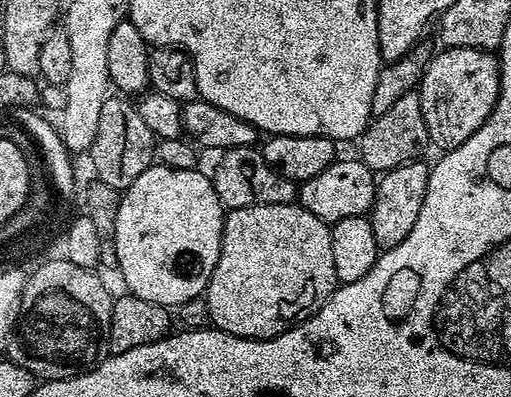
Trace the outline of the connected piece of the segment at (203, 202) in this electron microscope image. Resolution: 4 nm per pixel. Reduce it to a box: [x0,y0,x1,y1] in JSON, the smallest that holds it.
[112,163,224,307]

